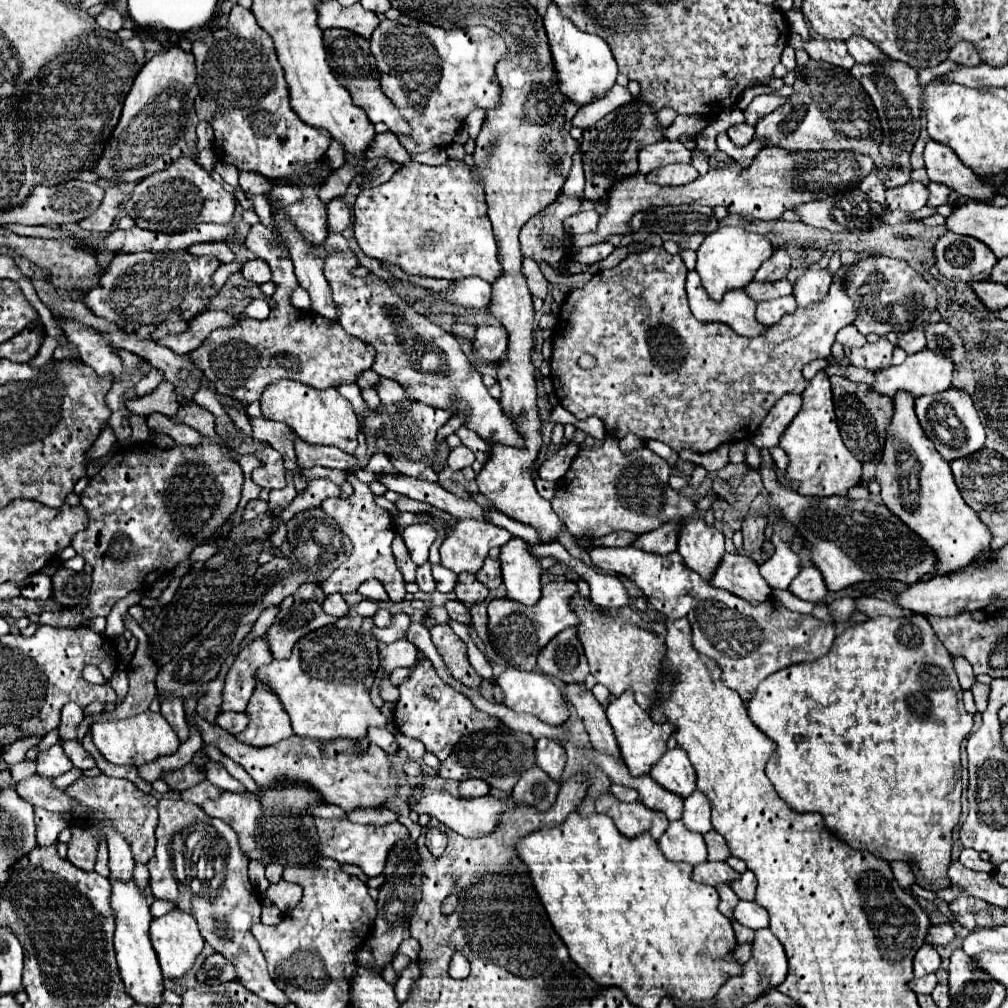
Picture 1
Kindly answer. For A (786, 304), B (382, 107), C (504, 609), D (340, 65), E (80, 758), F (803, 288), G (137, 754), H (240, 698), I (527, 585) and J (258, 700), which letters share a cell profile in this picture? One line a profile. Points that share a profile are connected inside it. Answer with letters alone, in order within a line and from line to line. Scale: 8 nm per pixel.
A
B D
C
E
F
G
H
I
J

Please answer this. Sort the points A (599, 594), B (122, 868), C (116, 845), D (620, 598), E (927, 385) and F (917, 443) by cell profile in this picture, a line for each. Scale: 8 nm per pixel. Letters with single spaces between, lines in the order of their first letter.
A D
B C
E
F

